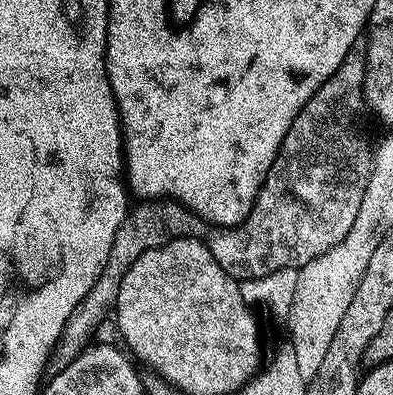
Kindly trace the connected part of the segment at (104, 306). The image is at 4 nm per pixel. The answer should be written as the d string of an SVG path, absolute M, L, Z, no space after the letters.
M366 42L354 43L349 53L345 53L345 61L337 65L333 77L329 77L329 81L325 81L321 89L317 89L317 93L309 97L309 101L305 101L301 113L297 113L293 125L289 125L289 133L285 133L285 141L244 223L237 227L208 226L203 218L194 215L188 207L168 198L143 201L138 204L140 207L132 206L117 229L117 237L113 237L113 249L109 249L109 261L105 261L105 269L101 269L97 281L93 281L93 289L85 293L83 300L73 309L69 321L65 321L61 337L55 342L55 348L47 359L46 374L52 376L61 373L82 351L92 346L96 338L95 330L112 314L125 273L129 273L133 261L137 261L137 257L141 257L141 253L149 249L171 243L174 239L202 239L207 244L209 253L213 253L217 265L221 265L221 269L225 269L229 277L240 281L265 277L286 267L304 267L309 261L321 257L321 253L333 249L333 245L345 241L345 233L349 233L353 221L357 219L357 212L361 209L361 200L365 197L365 189L369 185L373 162L372 144L367 144L355 128L359 110L363 111L365 107L363 82L366 77L366 57Z

